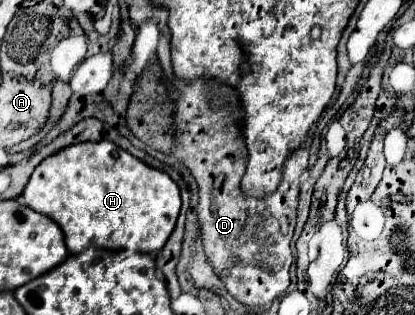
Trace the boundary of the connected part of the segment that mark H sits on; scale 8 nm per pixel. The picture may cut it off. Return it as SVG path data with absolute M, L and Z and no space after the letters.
M111 141L75 143L45 157L31 173L31 179L23 191L23 199L31 209L51 217L61 227L69 253L81 253L81 249L87 247L99 247L113 251L117 259L133 253L147 253L153 257L171 235L181 209L179 187L167 173L145 165Z

